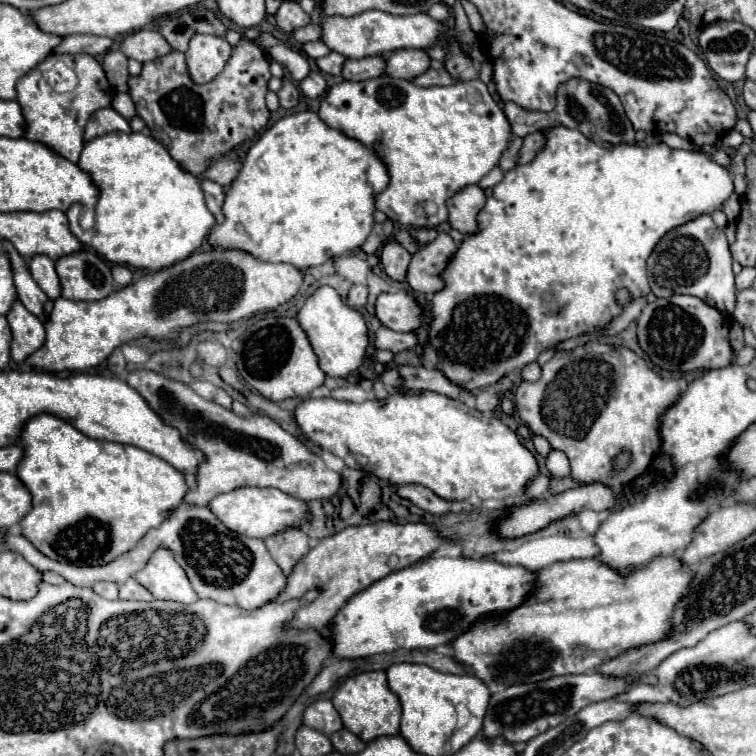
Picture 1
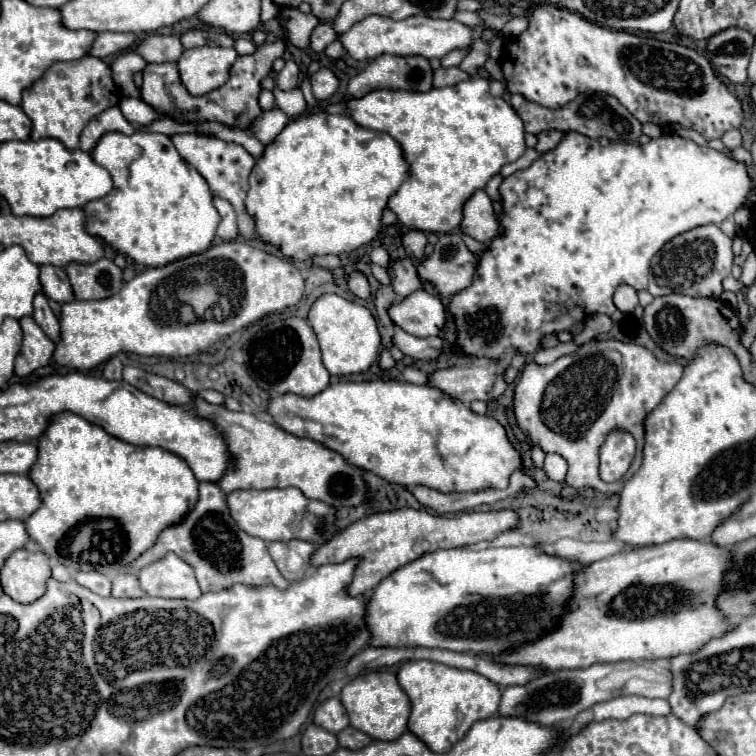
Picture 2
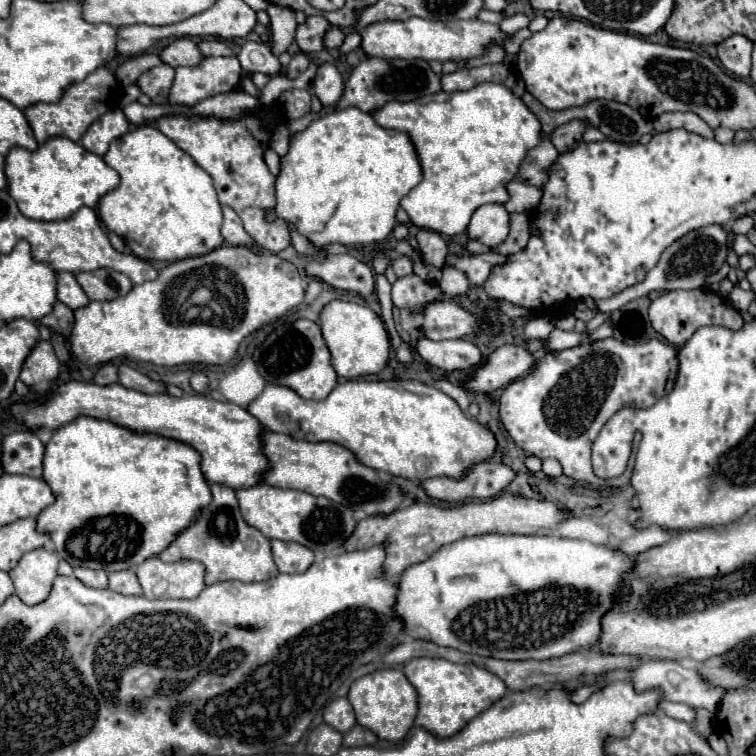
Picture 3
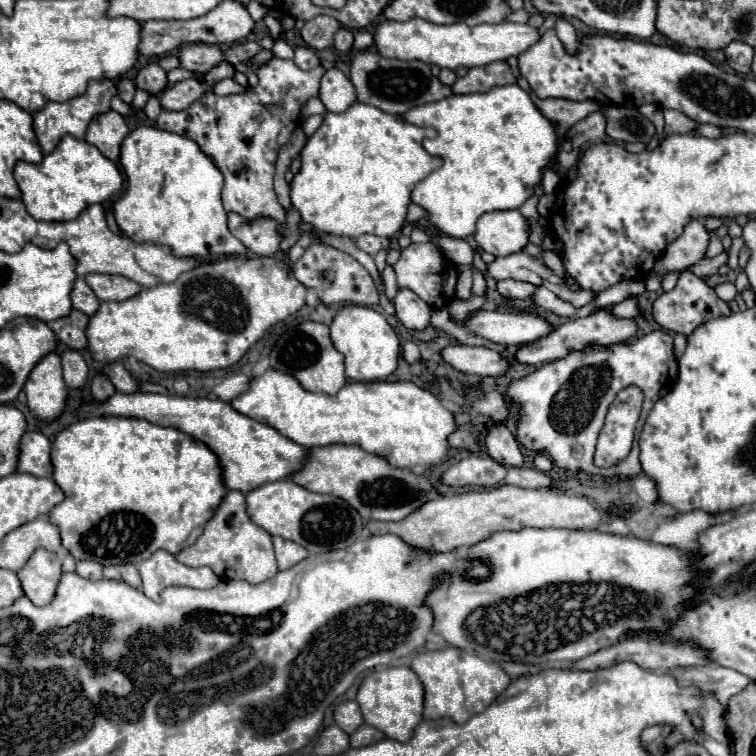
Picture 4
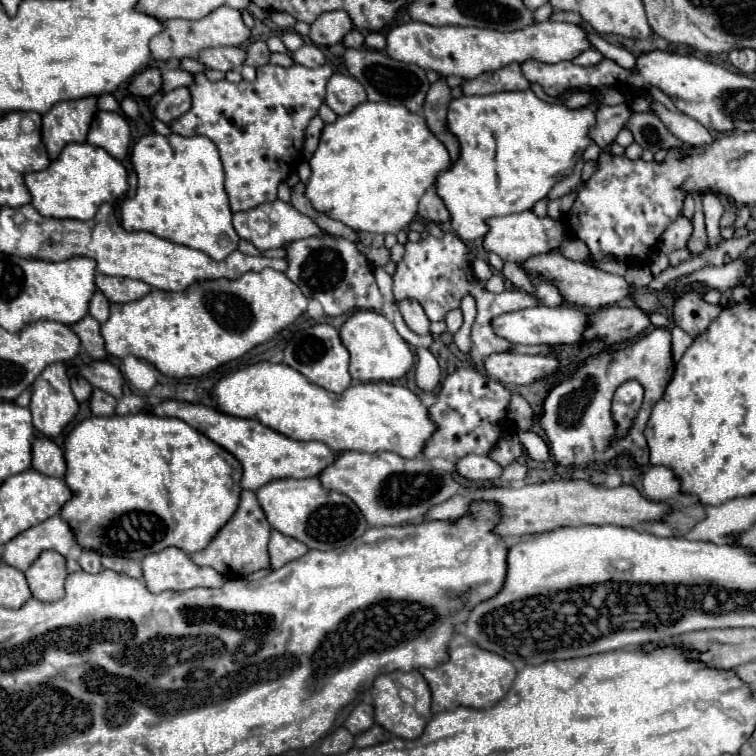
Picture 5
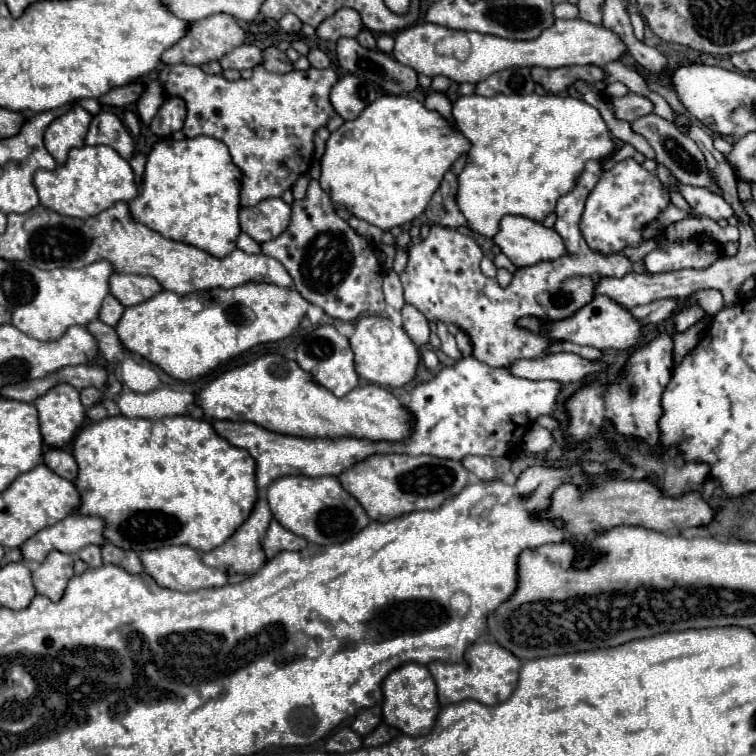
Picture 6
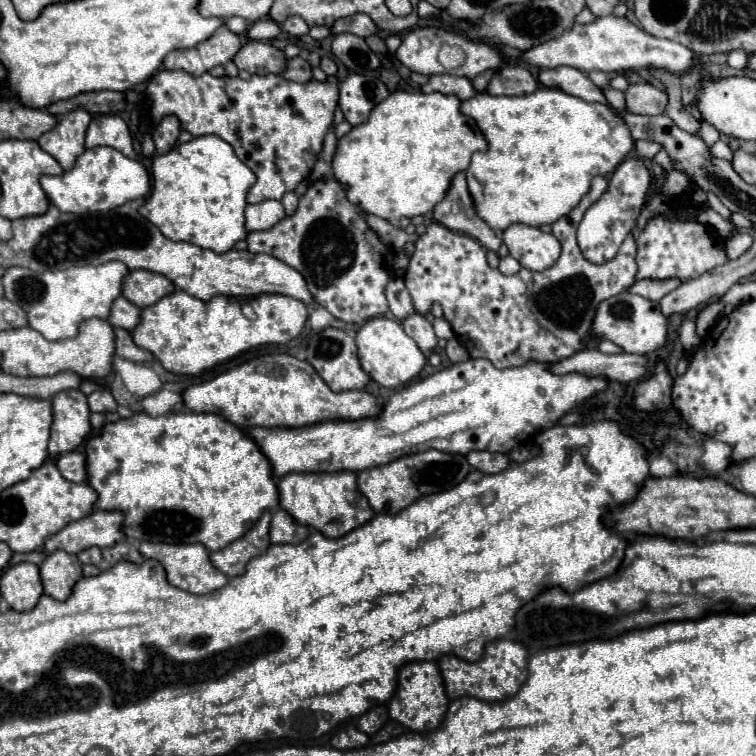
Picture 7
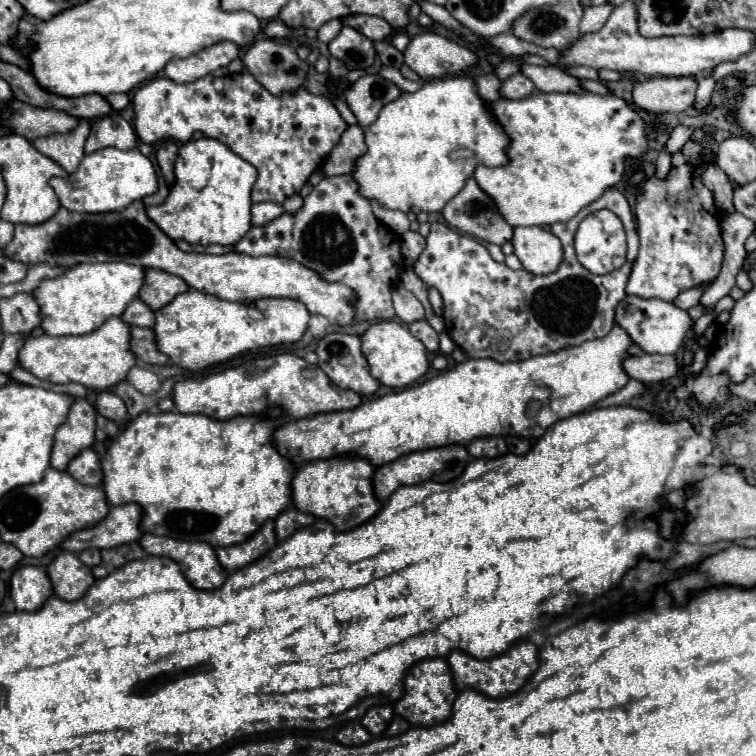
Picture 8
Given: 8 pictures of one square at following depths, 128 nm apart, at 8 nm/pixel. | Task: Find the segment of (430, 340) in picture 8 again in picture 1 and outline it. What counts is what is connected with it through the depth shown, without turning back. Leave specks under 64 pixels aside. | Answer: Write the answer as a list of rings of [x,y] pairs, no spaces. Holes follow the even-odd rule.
[[[388,242],[380,252],[380,262],[384,264],[386,274],[396,282],[406,280],[410,260],[412,260],[410,252],[406,248],[402,248],[398,242]]]

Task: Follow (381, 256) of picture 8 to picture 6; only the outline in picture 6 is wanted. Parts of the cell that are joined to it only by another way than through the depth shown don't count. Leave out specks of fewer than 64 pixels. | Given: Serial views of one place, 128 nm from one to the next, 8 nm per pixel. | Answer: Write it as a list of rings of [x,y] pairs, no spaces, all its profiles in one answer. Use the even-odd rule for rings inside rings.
[[[316,180],[310,182],[306,198],[294,200],[290,226],[276,238],[260,244],[262,254],[284,264],[294,278],[294,290],[310,304],[320,306],[328,316],[354,322],[362,314],[382,314],[386,308],[382,294],[382,264],[370,240],[356,234],[342,220],[330,196]]]

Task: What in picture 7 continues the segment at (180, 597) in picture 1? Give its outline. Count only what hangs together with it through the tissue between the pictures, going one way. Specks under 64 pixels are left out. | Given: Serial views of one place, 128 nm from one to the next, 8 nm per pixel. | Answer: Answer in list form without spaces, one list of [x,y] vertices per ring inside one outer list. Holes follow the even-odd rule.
[[[142,542],[140,544],[140,554],[144,558],[156,558],[168,574],[168,582],[172,586],[178,586],[186,592],[192,594],[208,594],[218,588],[222,588],[228,582],[228,576],[216,570],[208,558],[208,550],[204,544],[164,544],[164,542]]]

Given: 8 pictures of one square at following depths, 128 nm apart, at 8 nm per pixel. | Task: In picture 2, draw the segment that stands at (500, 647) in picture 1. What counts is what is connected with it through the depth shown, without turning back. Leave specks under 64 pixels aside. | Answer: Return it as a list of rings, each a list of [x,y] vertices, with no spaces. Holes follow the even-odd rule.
[[[680,538],[672,540],[666,544],[654,544],[654,546],[642,546],[642,548],[630,548],[624,552],[618,552],[606,560],[592,562],[580,578],[576,578],[576,598],[572,598],[572,610],[568,610],[568,618],[560,624],[560,630],[556,634],[548,634],[544,642],[532,642],[532,646],[524,646],[520,654],[512,654],[512,658],[500,658],[502,662],[516,662],[516,664],[528,664],[528,666],[544,666],[548,670],[562,670],[562,668],[588,668],[596,662],[618,662],[618,660],[654,660],[654,658],[674,658],[680,654],[694,654],[706,646],[706,642],[714,638],[722,638],[724,634],[732,632],[736,624],[728,620],[722,610],[716,606],[716,598],[726,590],[724,576],[730,570],[732,564],[732,552],[728,548],[722,548],[714,542],[700,542],[700,540],[690,540],[690,538]]]

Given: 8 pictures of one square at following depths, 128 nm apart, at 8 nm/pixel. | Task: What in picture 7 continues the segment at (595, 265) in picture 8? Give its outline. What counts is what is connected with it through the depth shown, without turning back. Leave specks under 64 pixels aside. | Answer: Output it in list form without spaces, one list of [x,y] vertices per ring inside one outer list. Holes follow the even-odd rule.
[[[628,158],[616,168],[616,172],[612,174],[612,178],[608,182],[608,190],[604,192],[604,198],[600,198],[596,204],[592,204],[586,210],[586,214],[578,226],[578,246],[582,250],[582,256],[588,262],[604,264],[618,254],[624,238],[636,226],[636,218],[646,202],[650,182],[652,182],[650,172],[642,160]]]

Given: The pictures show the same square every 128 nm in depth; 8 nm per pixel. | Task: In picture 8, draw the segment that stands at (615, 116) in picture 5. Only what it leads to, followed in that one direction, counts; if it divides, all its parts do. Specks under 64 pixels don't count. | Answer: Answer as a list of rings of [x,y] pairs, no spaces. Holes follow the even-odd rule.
[[[692,76],[650,78],[634,86],[634,102],[648,112],[684,112],[694,104],[698,82]]]

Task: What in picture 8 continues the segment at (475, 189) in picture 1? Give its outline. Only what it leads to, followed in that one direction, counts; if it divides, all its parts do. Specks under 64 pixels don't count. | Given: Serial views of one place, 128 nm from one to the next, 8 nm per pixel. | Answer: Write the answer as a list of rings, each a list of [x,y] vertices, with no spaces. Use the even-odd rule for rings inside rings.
[[[540,226],[516,228],[512,244],[514,254],[520,258],[522,266],[532,274],[552,274],[560,268],[564,260],[562,242],[552,232]]]

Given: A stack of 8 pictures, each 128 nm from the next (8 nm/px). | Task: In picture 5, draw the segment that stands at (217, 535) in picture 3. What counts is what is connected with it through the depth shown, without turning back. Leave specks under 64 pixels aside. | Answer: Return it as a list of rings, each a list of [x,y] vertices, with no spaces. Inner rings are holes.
[[[244,490],[240,506],[232,516],[232,520],[218,532],[218,536],[202,552],[192,554],[190,558],[198,566],[212,566],[224,578],[242,578],[250,572],[268,566],[268,538],[270,538],[270,524],[266,520],[262,506],[258,504],[256,492]]]

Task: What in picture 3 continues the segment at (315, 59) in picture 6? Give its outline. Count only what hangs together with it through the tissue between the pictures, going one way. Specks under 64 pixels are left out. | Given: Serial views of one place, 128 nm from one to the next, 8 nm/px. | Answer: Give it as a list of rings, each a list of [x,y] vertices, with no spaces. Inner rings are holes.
[[[304,52],[292,56],[292,60],[290,60],[290,64],[288,64],[288,78],[296,78],[296,76],[298,76],[300,72],[304,72],[308,66],[310,66],[310,58],[308,58]]]

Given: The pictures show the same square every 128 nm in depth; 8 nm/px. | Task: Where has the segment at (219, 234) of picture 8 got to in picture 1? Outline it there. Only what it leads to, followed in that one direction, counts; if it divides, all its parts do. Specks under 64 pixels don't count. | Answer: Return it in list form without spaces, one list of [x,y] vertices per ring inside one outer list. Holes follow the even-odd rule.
[[[110,132],[98,136],[84,144],[78,166],[94,178],[96,186],[100,188],[100,198],[96,204],[94,228],[82,230],[78,224],[80,208],[70,208],[66,212],[70,220],[70,230],[80,242],[106,256],[106,260],[114,264],[128,264],[154,272],[168,268],[194,254],[202,246],[204,238],[210,234],[210,228],[216,224],[214,214],[206,208],[200,178],[190,172],[184,172],[184,168],[170,156],[168,148],[148,132]]]

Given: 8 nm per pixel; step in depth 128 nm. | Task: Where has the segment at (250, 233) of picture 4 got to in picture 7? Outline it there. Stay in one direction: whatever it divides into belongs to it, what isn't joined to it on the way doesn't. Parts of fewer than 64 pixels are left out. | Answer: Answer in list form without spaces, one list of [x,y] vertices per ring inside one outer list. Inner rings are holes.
[[[264,200],[260,204],[248,204],[246,206],[246,230],[268,230],[274,224],[278,224],[286,216],[282,202],[278,200]],[[394,278],[394,280],[388,284],[386,298],[388,298],[388,304],[390,304],[392,314],[394,314],[398,320],[404,320],[406,316],[410,316],[410,314],[416,312],[414,304],[412,304],[412,298],[410,298],[410,294],[408,294],[408,290],[406,290],[402,278]]]

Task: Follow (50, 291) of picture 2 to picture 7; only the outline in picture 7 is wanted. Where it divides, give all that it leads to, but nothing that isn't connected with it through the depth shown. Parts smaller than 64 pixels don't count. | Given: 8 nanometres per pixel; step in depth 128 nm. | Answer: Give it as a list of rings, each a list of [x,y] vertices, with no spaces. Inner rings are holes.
[[[120,296],[114,304],[112,304],[112,314],[110,314],[110,322],[114,326],[126,328],[126,330],[134,330],[140,324],[140,312],[142,308],[138,308],[136,304],[132,304],[130,300],[126,300],[124,296]]]

